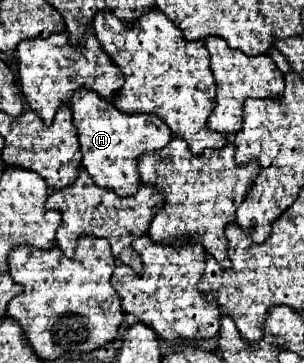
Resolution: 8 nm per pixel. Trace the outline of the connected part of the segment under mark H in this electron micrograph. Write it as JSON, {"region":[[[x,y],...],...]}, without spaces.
{"region":[[[79,89],[71,97],[71,111],[73,111],[73,125],[79,131],[79,145],[83,153],[81,165],[87,169],[95,185],[113,189],[117,195],[127,197],[133,195],[137,185],[141,183],[137,171],[137,157],[149,151],[163,149],[171,139],[171,129],[163,119],[157,115],[127,115],[115,109],[109,101],[93,91]]]}

